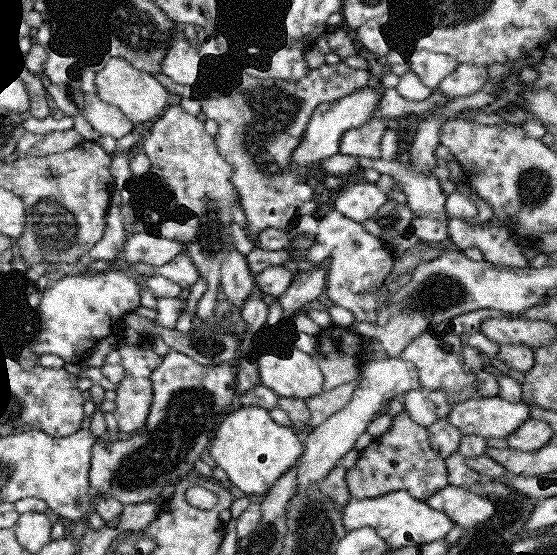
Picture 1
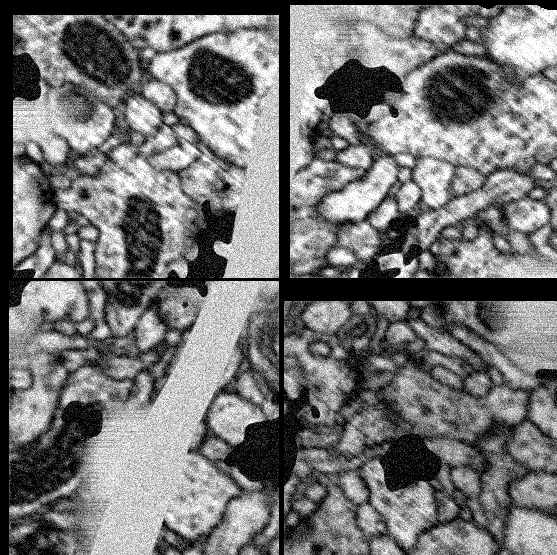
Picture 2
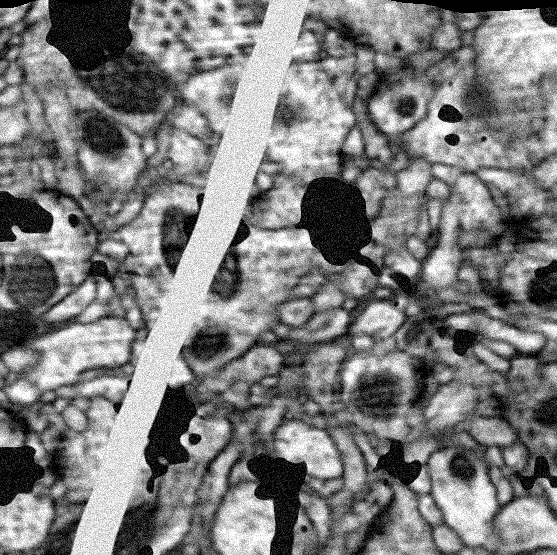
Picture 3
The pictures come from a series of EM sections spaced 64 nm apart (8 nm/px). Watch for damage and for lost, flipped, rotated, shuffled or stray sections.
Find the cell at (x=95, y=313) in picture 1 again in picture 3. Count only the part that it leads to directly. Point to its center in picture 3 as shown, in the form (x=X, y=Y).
(x=77, y=348)

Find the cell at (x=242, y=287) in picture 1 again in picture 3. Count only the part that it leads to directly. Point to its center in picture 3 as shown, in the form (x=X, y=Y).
(x=237, y=395)

